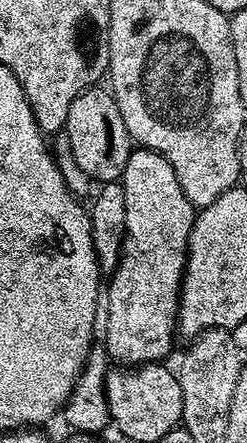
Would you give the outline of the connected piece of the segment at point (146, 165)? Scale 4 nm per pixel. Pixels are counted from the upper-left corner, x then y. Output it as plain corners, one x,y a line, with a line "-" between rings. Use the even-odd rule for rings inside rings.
134,149
129,152
129,160
125,166
125,172
119,180
123,189
123,201
125,202
125,237
121,241
121,259
117,263
117,268
112,271
110,281
107,283
107,290
103,295
103,311
109,316
105,319
105,336
103,342
105,351
109,354
110,360
114,364
124,365
126,368
140,367
146,363
161,363
173,347
173,331
178,330
177,325
177,308
181,306
181,280
185,277
185,261
189,254
189,230
193,228
195,218
195,208
191,205
191,201
187,201
187,197
183,197
183,189
179,189
179,177
175,177
175,169
171,169
171,165
159,153
147,151
144,149

